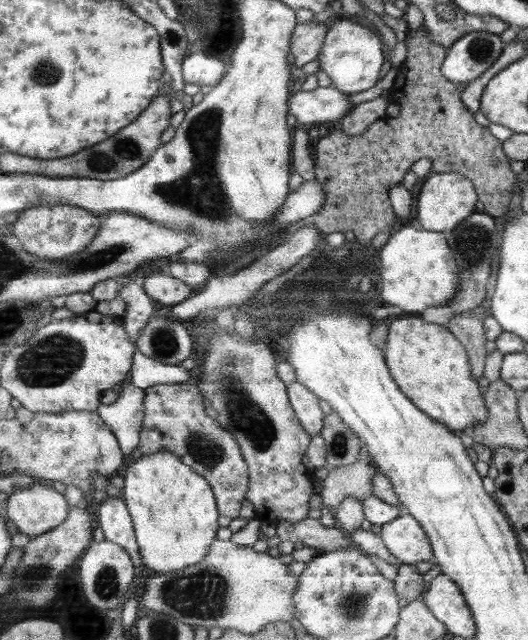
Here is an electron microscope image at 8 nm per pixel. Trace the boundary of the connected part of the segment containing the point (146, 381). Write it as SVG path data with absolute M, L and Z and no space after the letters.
M136 346L128 381L138 388L145 389L155 384L194 383L196 385L199 378L197 374L180 365L170 366L148 358Z

